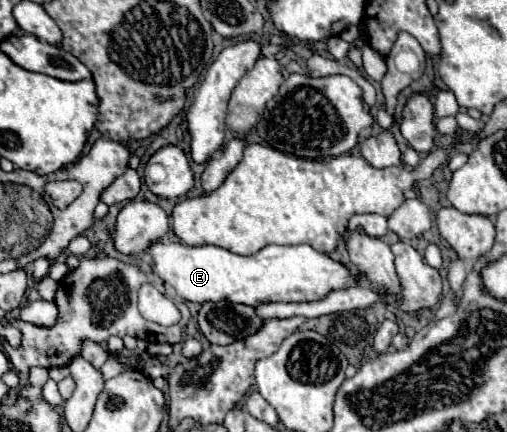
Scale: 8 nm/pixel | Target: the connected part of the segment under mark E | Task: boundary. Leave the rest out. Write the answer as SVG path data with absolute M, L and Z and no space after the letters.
M151 242L145 248L153 272L165 286L189 302L239 302L259 306L267 302L301 302L319 300L333 288L345 288L351 272L327 254L307 244L299 246L265 246L253 256L239 256L219 246L185 246L181 242Z

